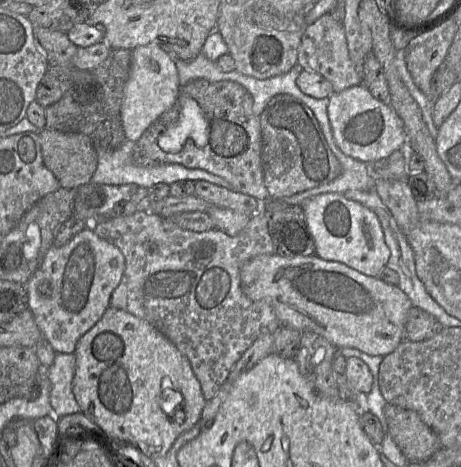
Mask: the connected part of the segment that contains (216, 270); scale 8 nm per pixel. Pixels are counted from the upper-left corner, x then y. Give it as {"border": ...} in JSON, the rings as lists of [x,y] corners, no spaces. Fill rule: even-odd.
{"border":[[[261,203],[261,210],[251,217],[248,225],[240,231],[236,236],[229,236],[224,232],[213,228],[204,232],[193,232],[182,229],[172,222],[171,219],[164,219],[156,214],[149,213],[145,209],[138,209],[135,213],[128,216],[108,216],[100,219],[93,230],[102,239],[115,245],[125,258],[125,269],[121,282],[113,291],[110,306],[124,310],[146,322],[159,330],[167,339],[169,339],[189,360],[192,369],[198,378],[205,400],[211,400],[220,390],[222,385],[228,379],[228,376],[236,364],[242,357],[244,352],[253,344],[262,332],[270,332],[275,334],[280,326],[273,307],[265,301],[252,301],[243,292],[241,288],[240,270],[248,261],[259,255],[274,254],[274,245],[268,229],[268,220],[265,214],[266,204]]]}

